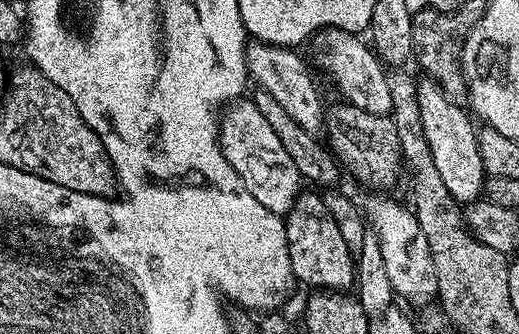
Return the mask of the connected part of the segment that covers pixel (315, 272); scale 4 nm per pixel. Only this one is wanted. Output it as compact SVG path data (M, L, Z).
M300 194L295 200L291 211L286 215L287 244L289 245L289 261L295 274L296 280L301 284L308 283L308 288L322 289L324 291L347 291L356 286L356 256L351 254L349 245L345 245L345 240L341 237L341 229L323 204L322 194L307 195Z

